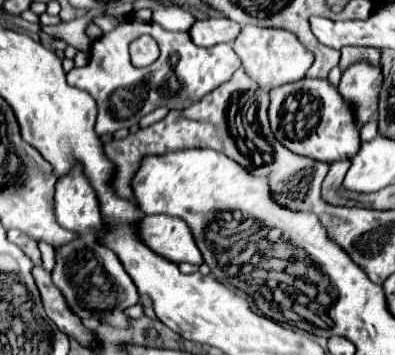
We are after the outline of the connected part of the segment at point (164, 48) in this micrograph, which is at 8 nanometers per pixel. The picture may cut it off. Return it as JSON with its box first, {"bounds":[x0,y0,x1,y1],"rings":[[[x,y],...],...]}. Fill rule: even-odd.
{"bounds":[67,22,241,134],"rings":[[[127,22],[127,26],[119,26],[107,34],[103,34],[99,40],[93,42],[91,46],[91,58],[89,58],[89,64],[83,66],[83,68],[73,68],[71,72],[67,72],[67,82],[75,88],[81,88],[85,92],[89,92],[95,102],[97,102],[97,124],[95,124],[95,130],[97,134],[113,134],[115,130],[119,128],[131,128],[135,124],[139,124],[139,120],[153,112],[155,108],[159,106],[167,106],[169,110],[183,110],[187,108],[189,104],[197,102],[199,98],[207,96],[211,90],[215,90],[219,84],[225,84],[227,80],[231,80],[231,76],[235,74],[235,70],[241,66],[235,50],[231,44],[217,44],[217,46],[211,46],[211,48],[201,48],[201,46],[195,46],[189,38],[187,32],[169,32],[169,30],[163,30],[159,24],[155,22]],[[141,34],[149,34],[155,38],[155,42],[159,44],[159,50],[161,50],[161,56],[151,64],[151,66],[145,66],[145,68],[135,68],[131,64],[131,56],[129,56],[129,44],[139,38]]]}

